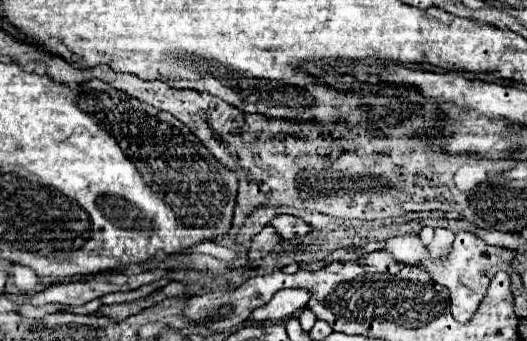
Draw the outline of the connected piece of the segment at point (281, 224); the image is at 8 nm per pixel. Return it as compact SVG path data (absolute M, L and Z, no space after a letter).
M279 215L273 219L271 225L277 229L277 233L283 239L301 239L313 231L303 219L293 217L293 215Z

